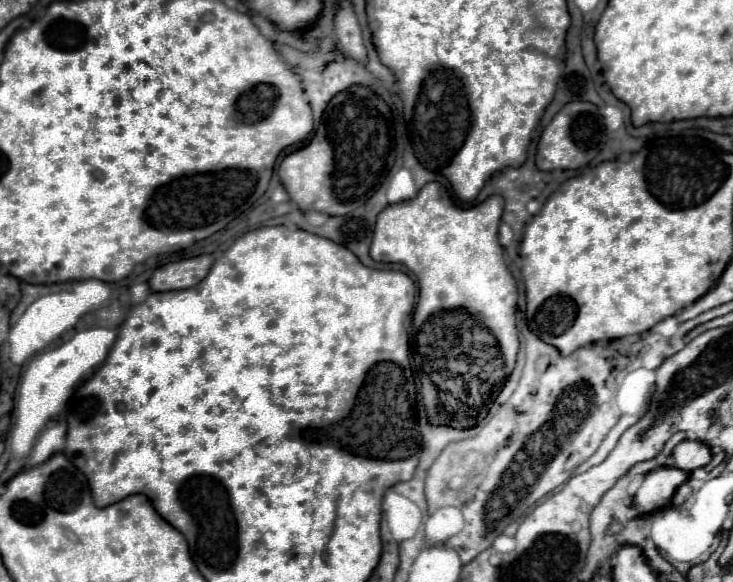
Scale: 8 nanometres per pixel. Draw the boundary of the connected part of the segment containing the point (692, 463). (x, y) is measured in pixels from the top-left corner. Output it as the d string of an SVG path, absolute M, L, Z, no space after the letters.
M684 440L674 448L672 458L674 458L674 468L680 468L684 472L692 472L696 468L706 466L712 460L712 454L710 454L708 446L702 442Z

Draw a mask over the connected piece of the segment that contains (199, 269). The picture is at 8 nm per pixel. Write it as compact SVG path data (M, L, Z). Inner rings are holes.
M196 256L180 262L170 262L154 270L148 280L152 292L168 292L168 290L184 290L196 286L210 270L212 256Z

